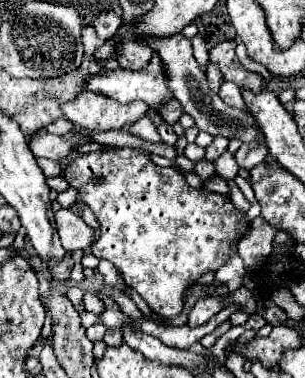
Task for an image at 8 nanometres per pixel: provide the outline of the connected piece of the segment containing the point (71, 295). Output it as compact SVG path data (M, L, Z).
M70 287L67 291L67 297L73 303L77 311L82 312L85 310L83 303L84 292L78 287Z

